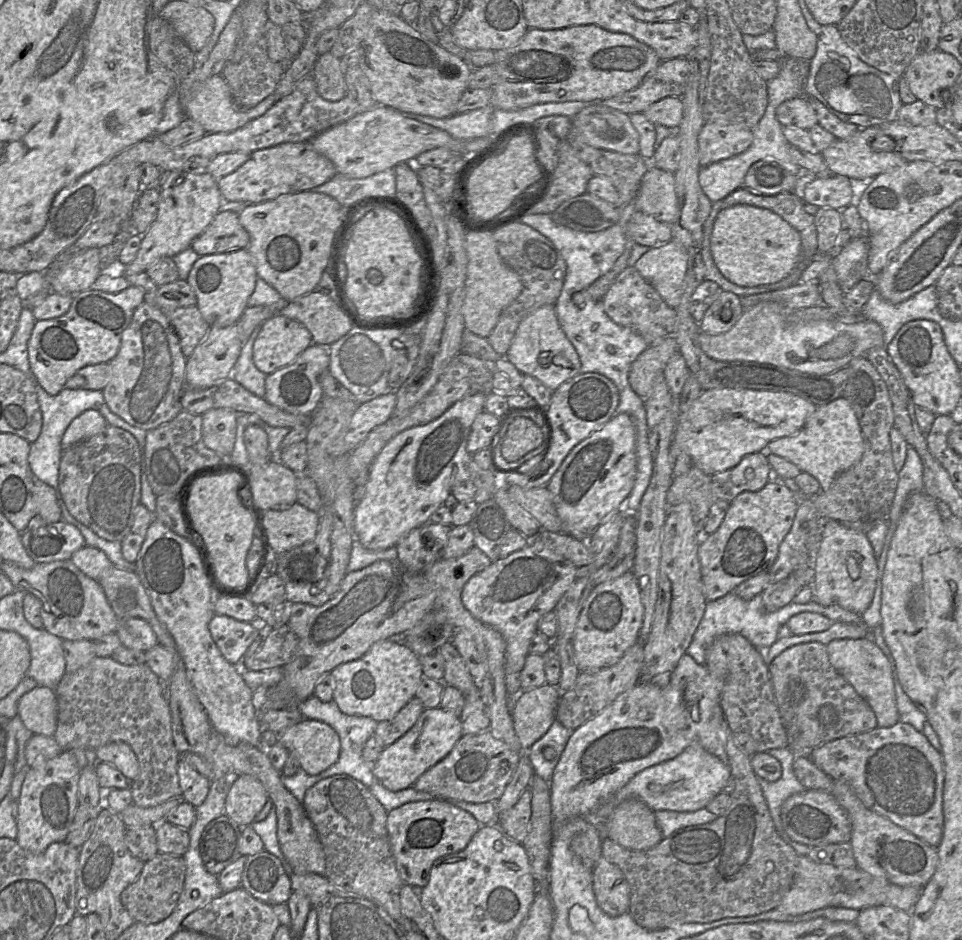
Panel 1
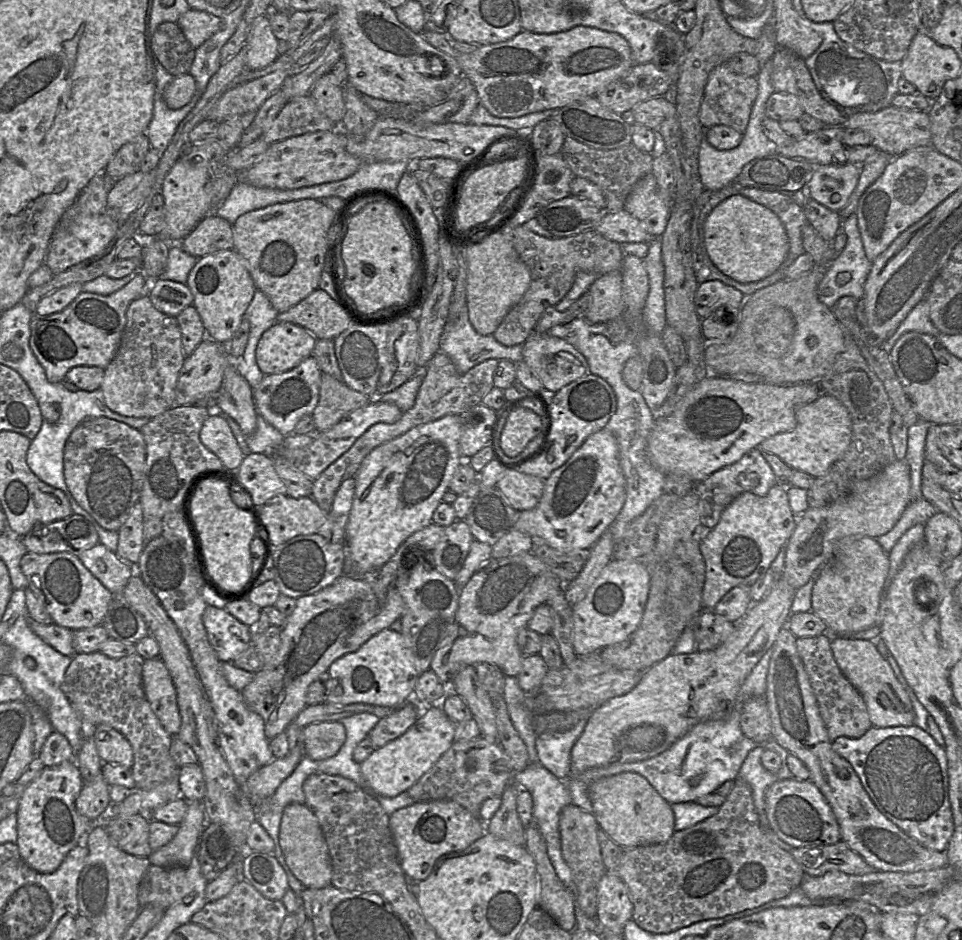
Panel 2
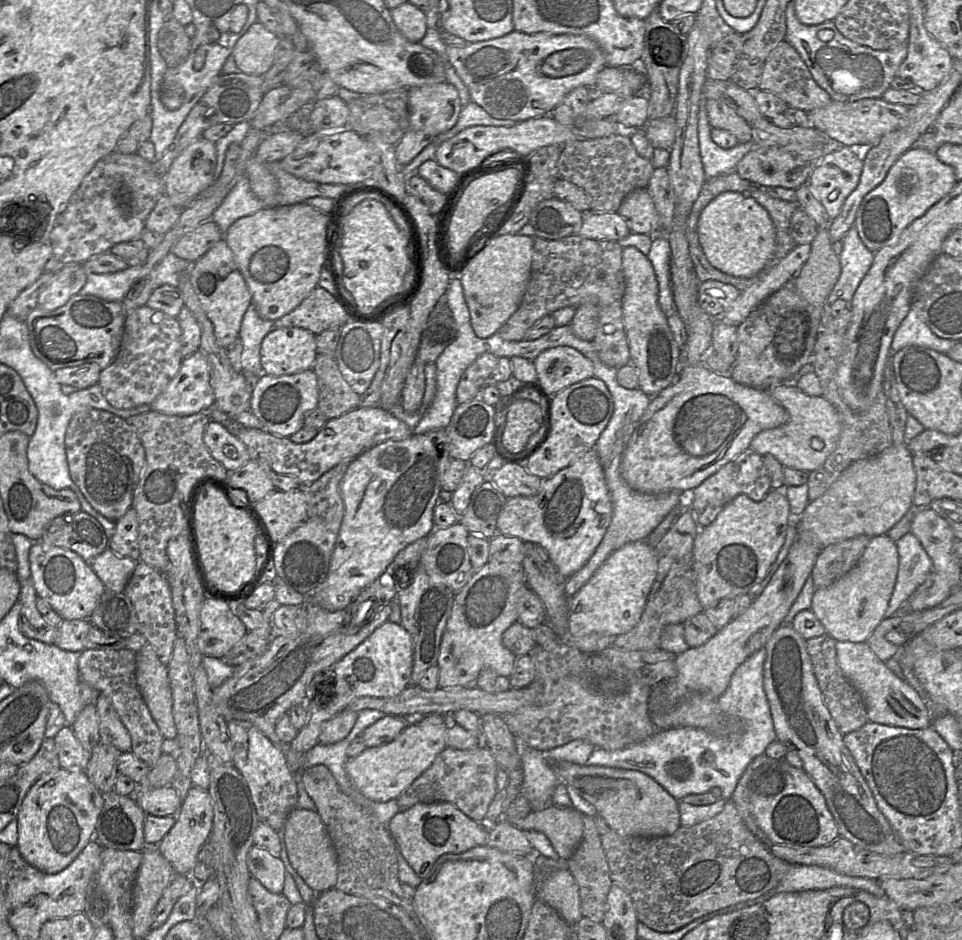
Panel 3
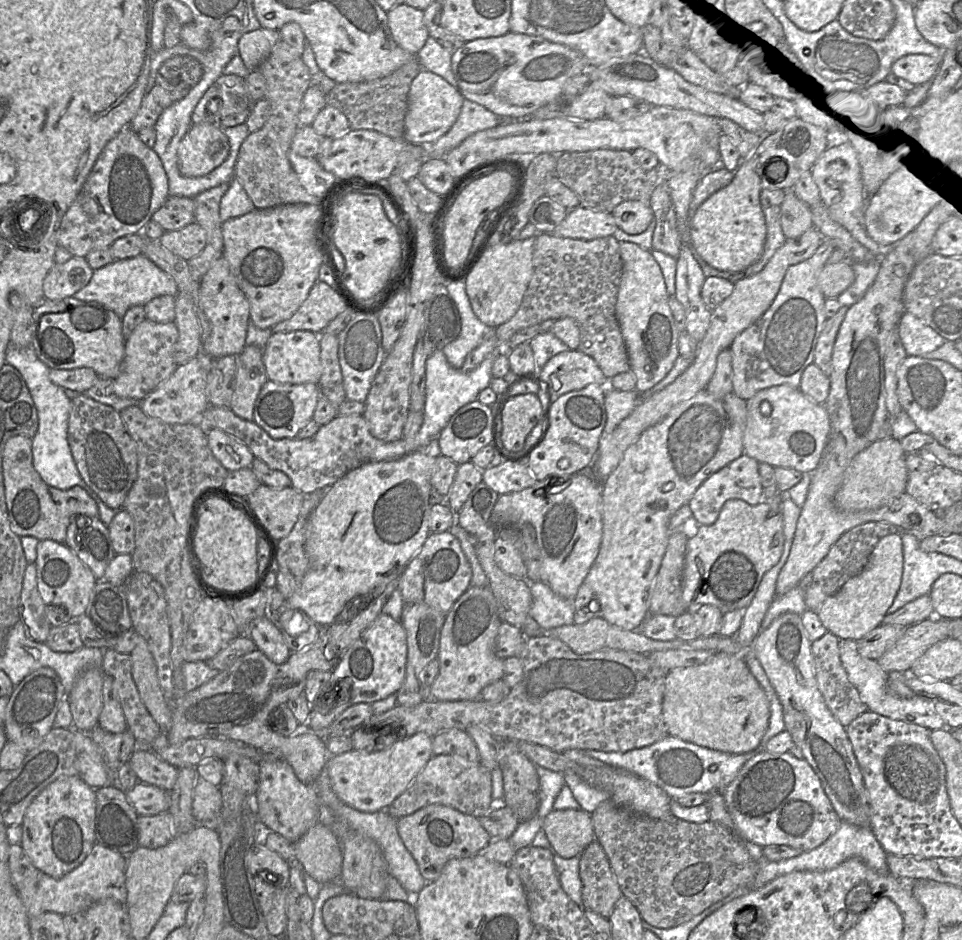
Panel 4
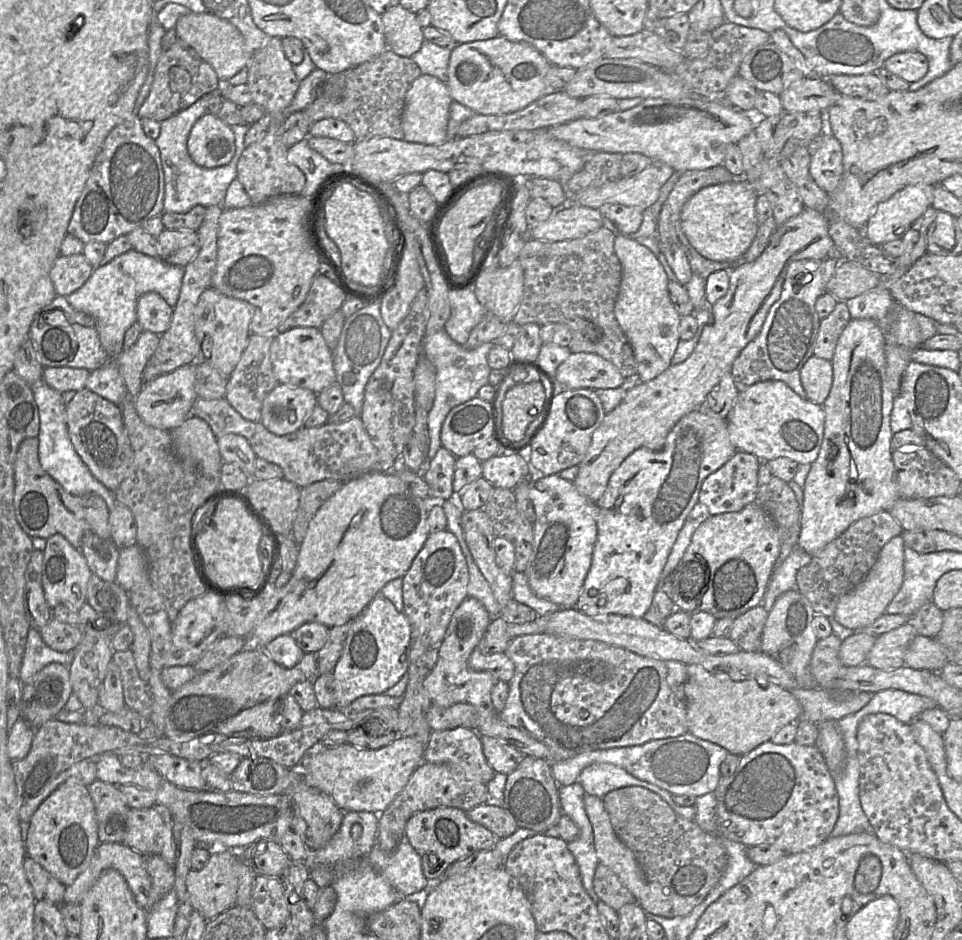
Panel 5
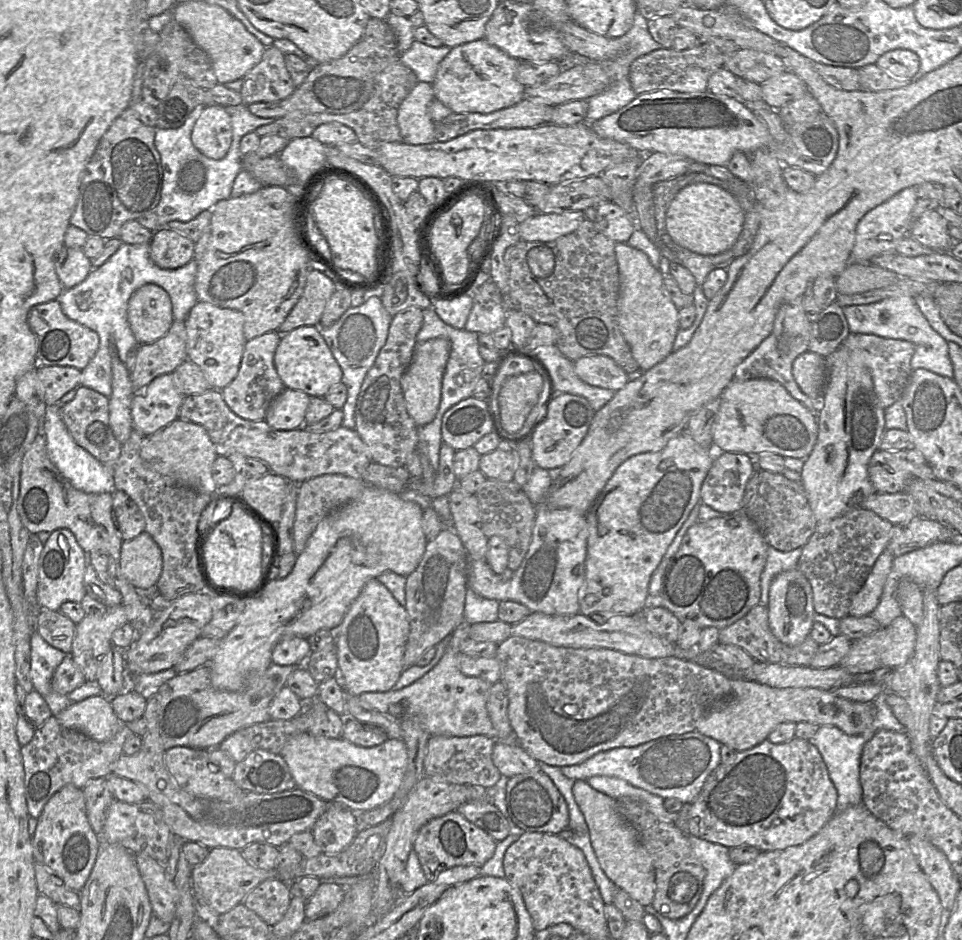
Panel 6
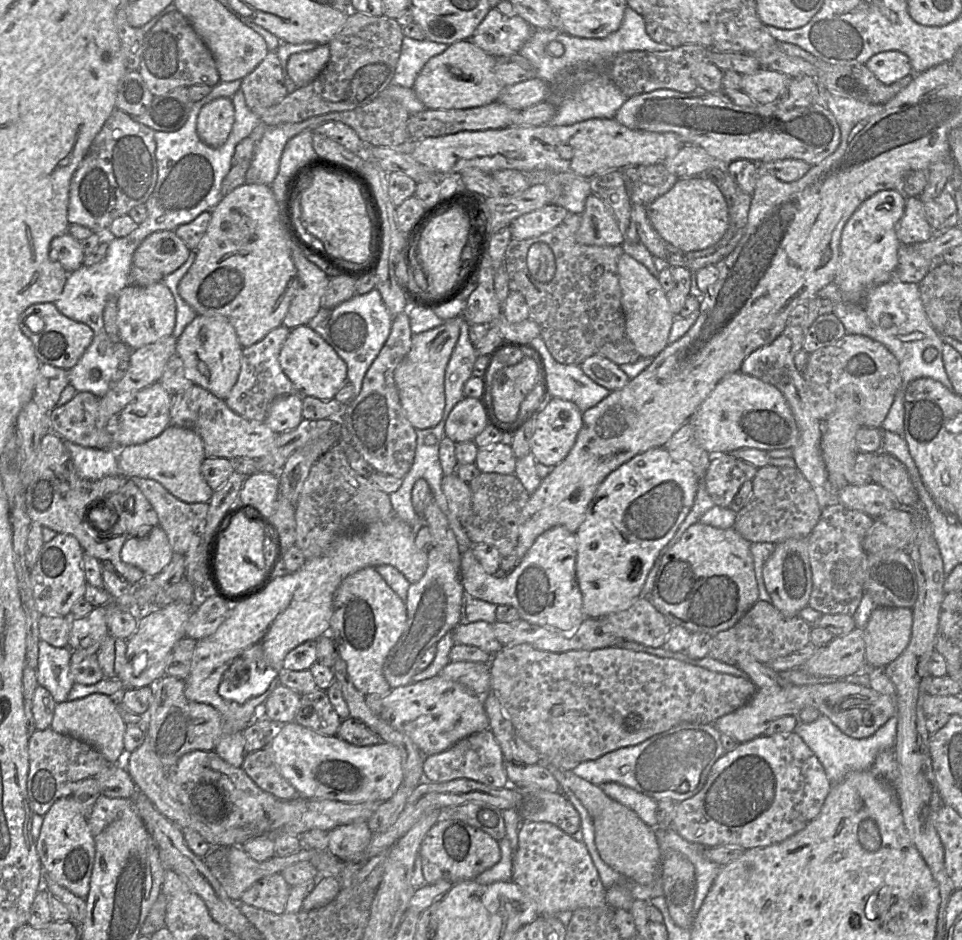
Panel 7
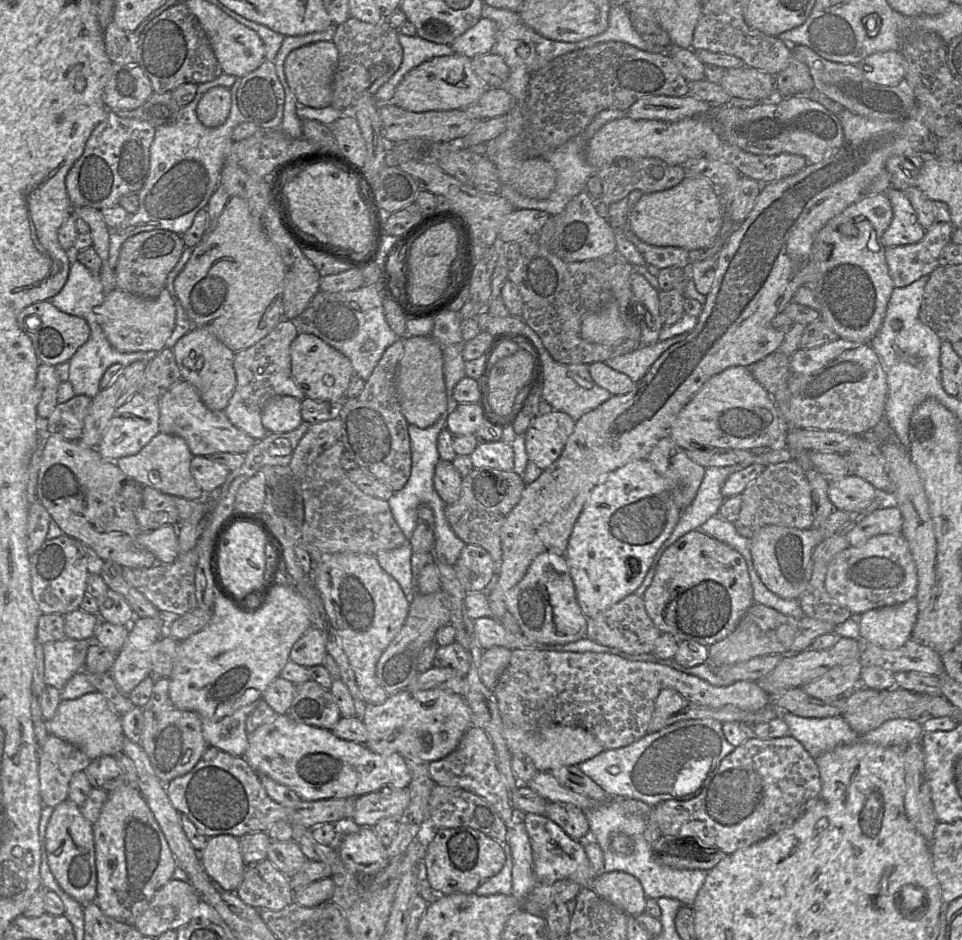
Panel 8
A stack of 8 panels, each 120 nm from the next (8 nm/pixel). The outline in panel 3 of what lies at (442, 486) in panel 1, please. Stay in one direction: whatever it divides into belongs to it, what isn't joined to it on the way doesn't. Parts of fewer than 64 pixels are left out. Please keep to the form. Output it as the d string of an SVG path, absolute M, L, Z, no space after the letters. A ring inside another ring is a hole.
M445 429L412 433L404 440L387 440L351 460L340 482L344 515L327 577L311 594L304 596L327 611L347 610L359 593L386 570L402 549L433 532L433 512L450 461Z

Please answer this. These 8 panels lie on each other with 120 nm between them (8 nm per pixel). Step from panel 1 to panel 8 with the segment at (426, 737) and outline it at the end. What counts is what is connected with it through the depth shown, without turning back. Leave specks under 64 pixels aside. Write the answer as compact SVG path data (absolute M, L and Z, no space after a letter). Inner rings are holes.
M288 714L276 715L269 723L247 734L247 763L257 774L266 775L295 791L302 800L360 797L384 788L407 788L411 774L405 759L398 753L381 755L366 745L337 737L331 730L294 721Z

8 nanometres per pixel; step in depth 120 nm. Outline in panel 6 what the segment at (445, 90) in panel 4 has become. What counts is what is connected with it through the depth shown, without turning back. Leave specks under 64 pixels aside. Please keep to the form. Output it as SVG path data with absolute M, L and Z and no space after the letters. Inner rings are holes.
M418 82L403 100L397 116L402 142L419 145L436 141L435 123L429 115L433 99L435 95L432 84Z

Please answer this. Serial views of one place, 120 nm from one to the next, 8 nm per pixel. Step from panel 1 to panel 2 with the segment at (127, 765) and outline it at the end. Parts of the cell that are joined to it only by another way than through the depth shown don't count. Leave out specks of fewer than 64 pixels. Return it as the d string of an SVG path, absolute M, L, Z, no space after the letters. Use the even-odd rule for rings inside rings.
M100 724L96 727L94 739L98 754L103 763L120 764L132 768L133 749L129 741L114 728Z

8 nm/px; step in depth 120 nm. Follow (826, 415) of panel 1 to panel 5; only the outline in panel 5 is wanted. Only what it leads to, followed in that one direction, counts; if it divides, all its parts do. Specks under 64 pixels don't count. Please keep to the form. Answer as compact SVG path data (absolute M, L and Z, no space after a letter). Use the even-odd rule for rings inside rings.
M780 380L757 382L739 392L726 417L730 441L738 451L753 454L762 462L784 457L797 464L811 464L816 460L824 421L822 405L801 398Z

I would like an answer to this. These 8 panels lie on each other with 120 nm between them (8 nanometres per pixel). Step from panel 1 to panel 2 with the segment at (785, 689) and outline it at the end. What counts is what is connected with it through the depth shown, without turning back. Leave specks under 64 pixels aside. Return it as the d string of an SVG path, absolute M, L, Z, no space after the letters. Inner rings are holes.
M825 633L816 637L797 638L796 647L808 674L828 736L834 742L839 737L860 738L872 727L872 723L862 696L843 675L834 659L832 637L830 633Z

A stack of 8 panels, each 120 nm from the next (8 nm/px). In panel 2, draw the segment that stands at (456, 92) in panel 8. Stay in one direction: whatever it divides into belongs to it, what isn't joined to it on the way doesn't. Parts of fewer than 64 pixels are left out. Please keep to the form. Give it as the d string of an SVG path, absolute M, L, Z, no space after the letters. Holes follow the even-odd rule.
M575 26L550 34L522 30L506 41L479 45L471 53L457 51L441 33L424 30L421 34L458 62L463 76L473 83L479 103L496 117L521 117L596 96L634 65L624 37L595 27Z

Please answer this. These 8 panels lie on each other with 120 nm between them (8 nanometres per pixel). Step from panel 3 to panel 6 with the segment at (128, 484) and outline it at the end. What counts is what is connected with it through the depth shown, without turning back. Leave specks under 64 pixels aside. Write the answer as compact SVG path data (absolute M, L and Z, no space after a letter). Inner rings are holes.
M77 387L74 398L60 404L62 419L74 441L107 467L114 468L122 450L122 444L115 438L110 425L109 397L88 387Z

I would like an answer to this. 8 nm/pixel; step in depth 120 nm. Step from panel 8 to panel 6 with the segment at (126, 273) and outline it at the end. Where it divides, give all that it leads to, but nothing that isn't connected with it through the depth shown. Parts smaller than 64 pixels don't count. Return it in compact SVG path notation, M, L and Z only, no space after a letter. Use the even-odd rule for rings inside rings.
M168 227L153 233L149 243L151 261L162 269L177 269L194 258L195 243Z

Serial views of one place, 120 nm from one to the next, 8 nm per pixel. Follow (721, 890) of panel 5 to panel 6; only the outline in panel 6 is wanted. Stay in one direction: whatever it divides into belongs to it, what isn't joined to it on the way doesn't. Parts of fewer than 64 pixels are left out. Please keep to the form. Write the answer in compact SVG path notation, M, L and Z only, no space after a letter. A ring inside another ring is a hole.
M689 835L688 839L706 870L703 890L699 899L706 903L723 881L732 875L737 865L731 861L728 847L693 835Z

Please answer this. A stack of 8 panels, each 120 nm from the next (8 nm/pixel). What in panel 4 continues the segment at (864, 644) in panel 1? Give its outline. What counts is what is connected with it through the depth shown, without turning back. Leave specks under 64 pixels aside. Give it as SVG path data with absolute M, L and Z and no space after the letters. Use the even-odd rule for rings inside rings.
M840 640L839 654L849 681L858 690L861 701L869 711L892 720L919 725L931 731L946 728L933 703L926 698L917 695L911 698L900 698L891 694L887 689L888 674L881 668L877 660L865 658L859 654L857 641Z

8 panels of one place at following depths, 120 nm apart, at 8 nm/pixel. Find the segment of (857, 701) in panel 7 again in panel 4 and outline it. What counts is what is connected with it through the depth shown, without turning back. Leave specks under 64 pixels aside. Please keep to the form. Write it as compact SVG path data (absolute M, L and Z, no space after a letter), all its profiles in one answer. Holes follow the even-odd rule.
M714 653L706 663L670 670L665 679L662 715L667 732L696 745L722 752L741 754L755 751L768 728L768 698L742 658L743 653Z

